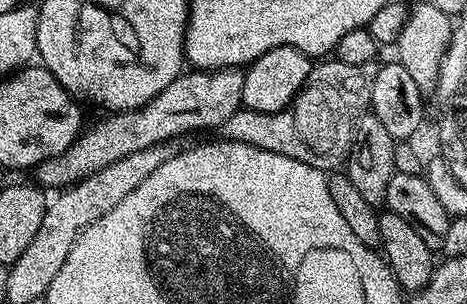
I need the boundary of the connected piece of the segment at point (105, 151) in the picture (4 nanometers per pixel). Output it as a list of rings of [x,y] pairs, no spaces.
[[[239,68],[181,72],[174,83],[150,99],[150,103],[105,116],[108,117],[105,121],[98,122],[93,129],[87,128],[65,153],[37,165],[35,184],[48,191],[63,191],[84,177],[102,171],[102,167],[110,167],[110,163],[134,155],[134,151],[146,151],[146,147],[175,142],[175,137],[184,137],[198,129],[219,130],[220,125],[242,107],[243,82],[244,75]]]

